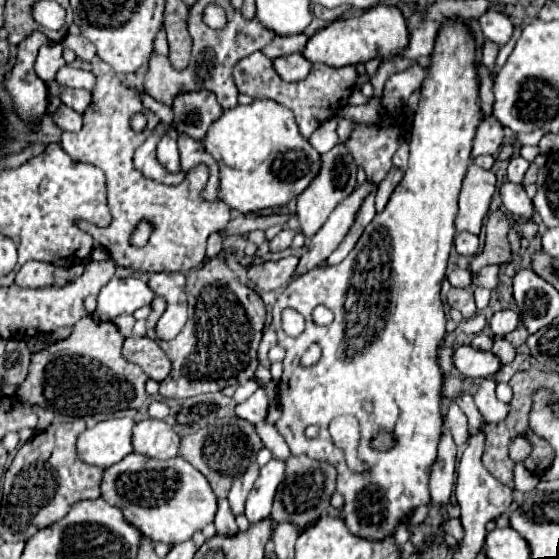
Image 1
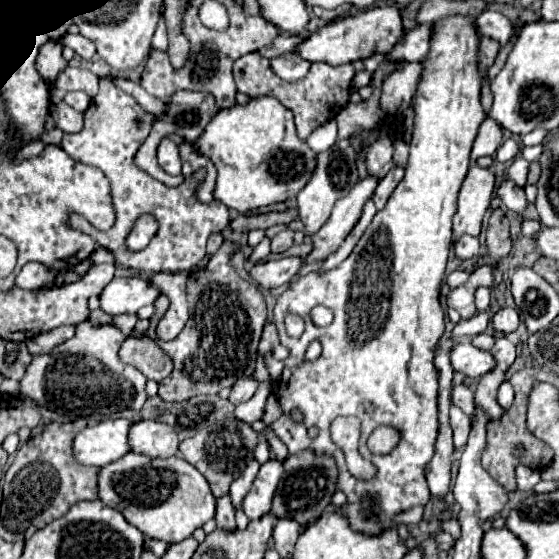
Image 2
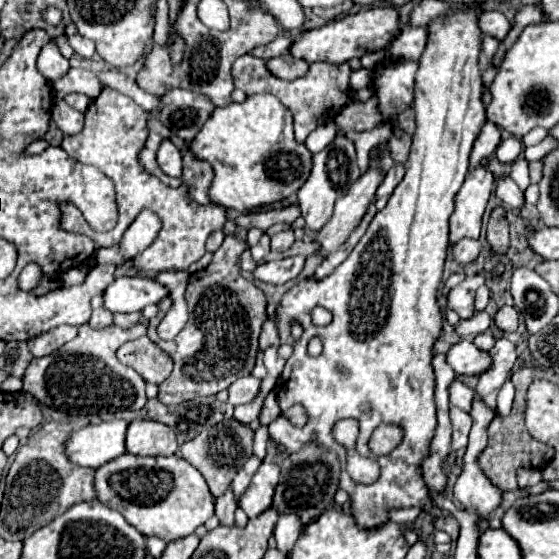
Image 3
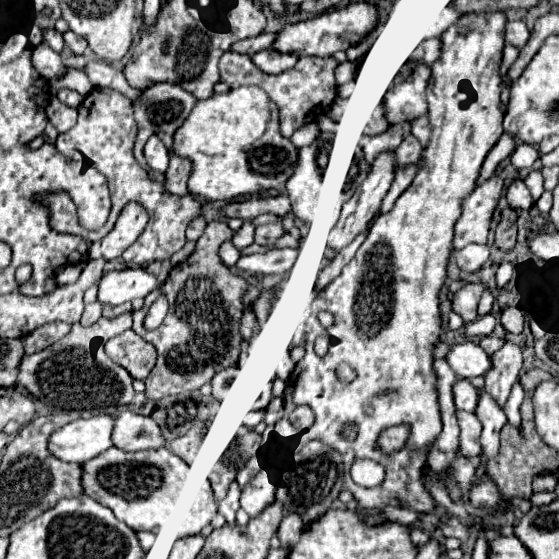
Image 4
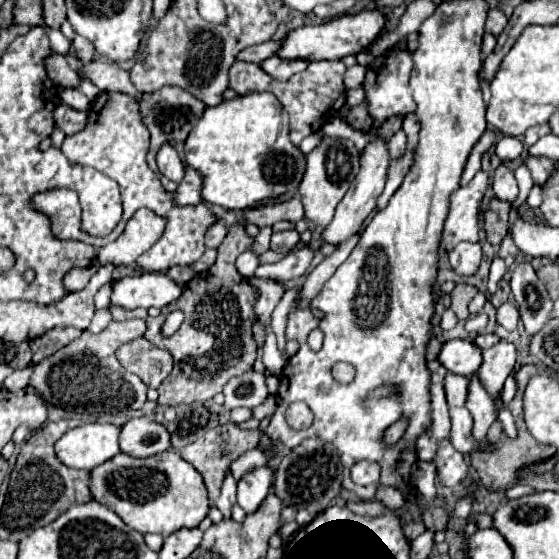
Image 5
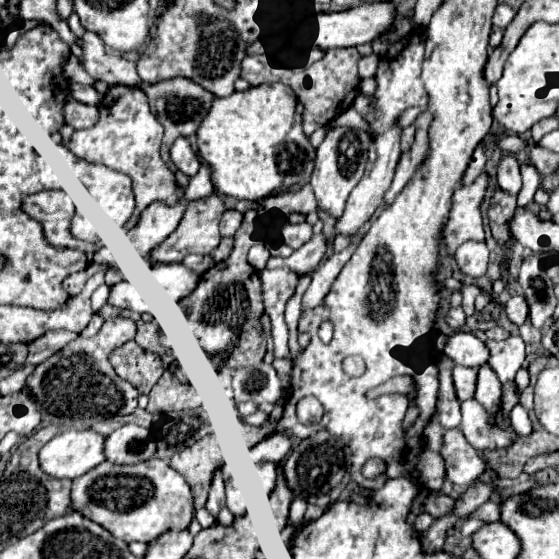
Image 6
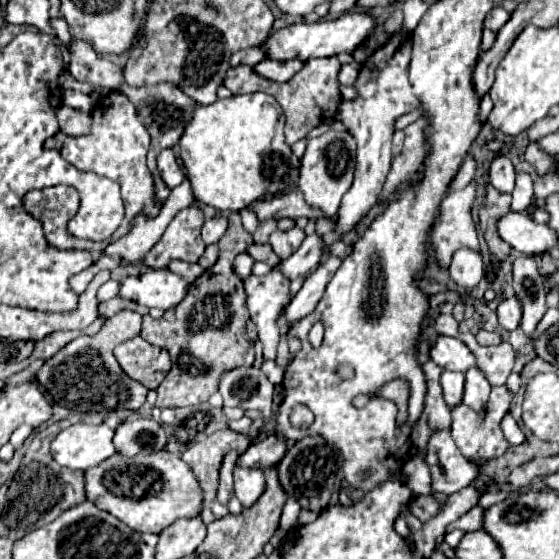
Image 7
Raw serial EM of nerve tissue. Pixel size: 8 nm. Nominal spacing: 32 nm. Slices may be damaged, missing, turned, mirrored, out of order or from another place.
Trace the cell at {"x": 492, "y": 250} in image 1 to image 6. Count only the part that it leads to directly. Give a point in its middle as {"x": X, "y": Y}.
{"x": 504, "y": 205}

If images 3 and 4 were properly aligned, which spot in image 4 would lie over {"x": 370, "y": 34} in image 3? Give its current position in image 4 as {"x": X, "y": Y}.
{"x": 357, "y": 28}

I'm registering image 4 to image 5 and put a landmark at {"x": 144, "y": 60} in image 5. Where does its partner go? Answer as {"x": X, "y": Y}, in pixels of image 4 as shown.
{"x": 134, "y": 55}

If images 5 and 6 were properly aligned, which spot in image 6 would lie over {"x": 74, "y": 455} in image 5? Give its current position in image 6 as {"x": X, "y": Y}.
{"x": 60, "y": 463}

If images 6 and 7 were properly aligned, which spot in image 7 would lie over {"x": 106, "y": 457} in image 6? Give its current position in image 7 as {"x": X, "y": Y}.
{"x": 119, "y": 449}

